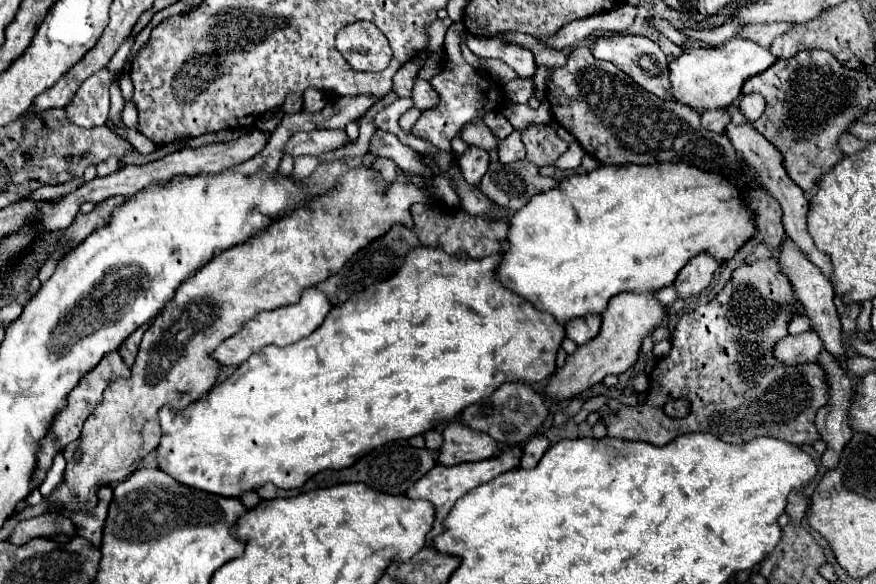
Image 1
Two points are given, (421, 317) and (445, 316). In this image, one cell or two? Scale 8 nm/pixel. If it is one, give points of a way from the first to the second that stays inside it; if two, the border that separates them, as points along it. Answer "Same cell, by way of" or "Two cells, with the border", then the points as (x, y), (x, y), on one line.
Same cell, by way of (423, 309)

